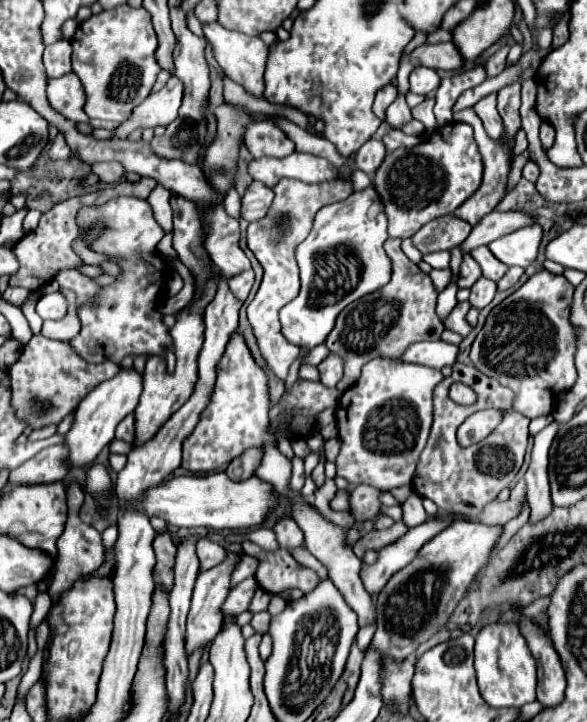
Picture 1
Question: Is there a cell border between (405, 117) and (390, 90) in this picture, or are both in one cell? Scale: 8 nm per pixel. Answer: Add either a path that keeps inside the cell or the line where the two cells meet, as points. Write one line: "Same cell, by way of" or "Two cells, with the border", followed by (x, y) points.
Two cells, with the border (385, 120), (385, 111), (387, 110), (387, 107), (389, 107), (389, 105), (393, 103), (393, 101), (396, 101), (398, 99), (398, 94)

